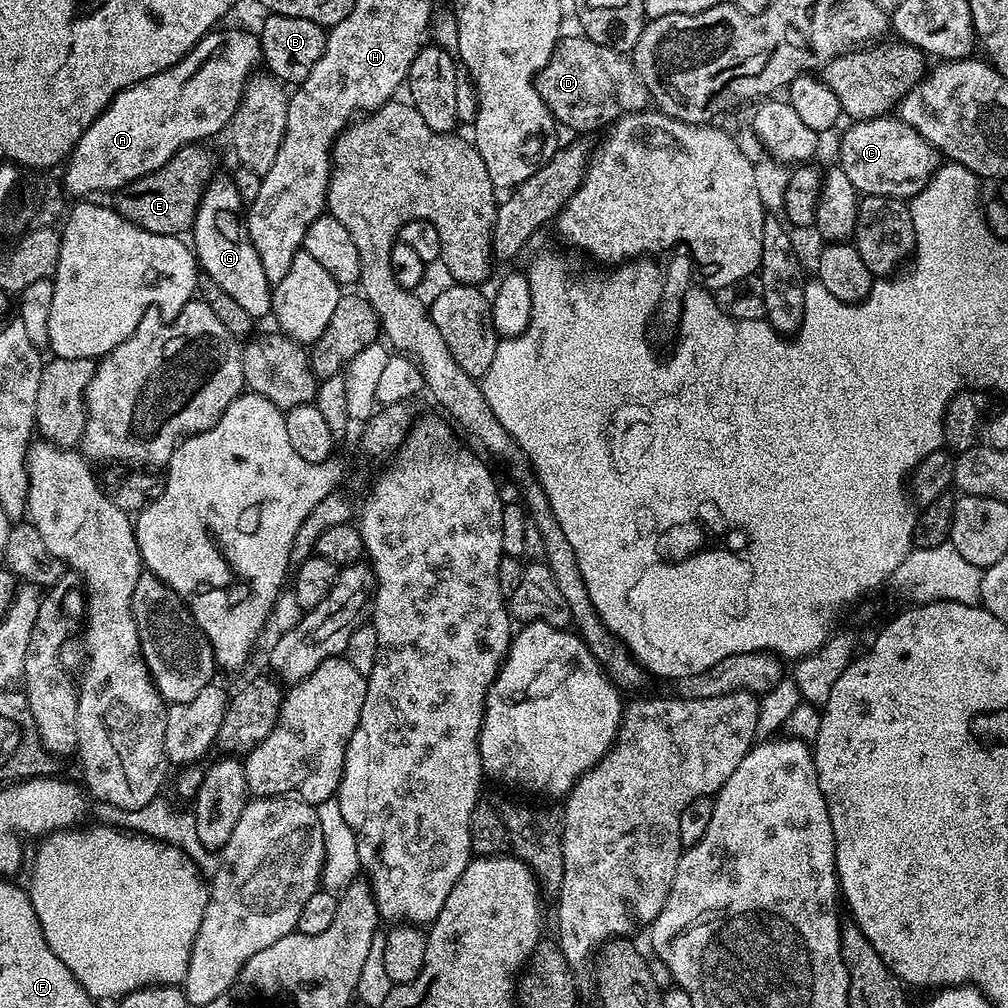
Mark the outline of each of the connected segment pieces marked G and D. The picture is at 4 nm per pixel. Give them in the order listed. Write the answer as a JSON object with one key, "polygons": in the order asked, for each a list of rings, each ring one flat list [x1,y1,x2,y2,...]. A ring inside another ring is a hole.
{"polygons":[[[231,179,207,181,200,198,200,208,190,229,191,247,203,275,226,290,246,314,253,318,267,317,272,311,273,285,268,283,262,258,248,236,245,217,242,215,240,196,234,190]],[[583,34,565,35,552,52,550,62,534,81,544,105,561,125,577,128,577,133,588,134,595,128,604,130,621,116,643,112,649,107,646,86,636,74,636,67,625,53,610,46,602,46],[568,36,568,37,567,37]]]}

